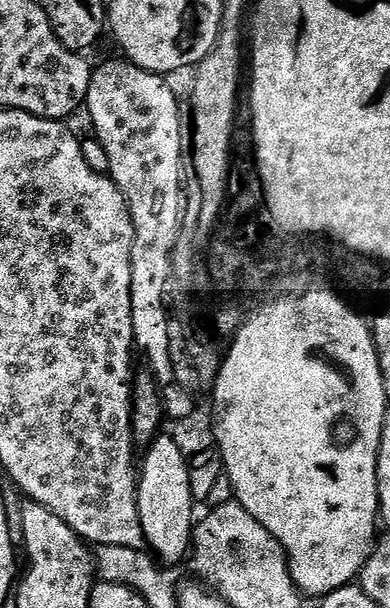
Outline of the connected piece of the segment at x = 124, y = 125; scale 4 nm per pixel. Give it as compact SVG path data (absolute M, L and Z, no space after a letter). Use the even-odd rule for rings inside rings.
M127 58L108 60L105 64L96 64L92 69L90 90L86 101L86 113L92 119L95 139L102 142L106 158L110 158L107 175L120 187L124 200L134 222L136 248L132 252L132 325L134 326L134 344L144 351L148 359L147 371L156 377L162 389L164 411L173 421L186 418L198 408L198 402L188 393L184 384L176 381L176 360L172 357L172 322L170 315L170 291L174 271L172 255L178 242L180 218L184 215L184 188L181 186L182 174L180 163L186 154L186 145L182 142L182 105L176 101L176 92L167 84L163 75L140 69Z

